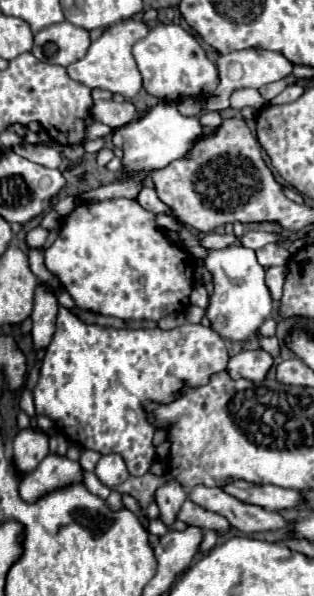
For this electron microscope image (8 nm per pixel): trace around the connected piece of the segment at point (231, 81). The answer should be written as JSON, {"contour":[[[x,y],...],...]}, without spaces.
{"contour":[[[247,48],[247,50],[239,50],[239,52],[221,54],[217,58],[217,68],[219,68],[221,84],[209,98],[205,98],[201,102],[203,110],[225,110],[227,108],[227,100],[229,100],[233,90],[239,90],[239,88],[261,88],[263,84],[283,80],[283,78],[287,78],[291,74],[293,64],[279,52],[269,52],[269,50],[261,50],[261,48]]]}

